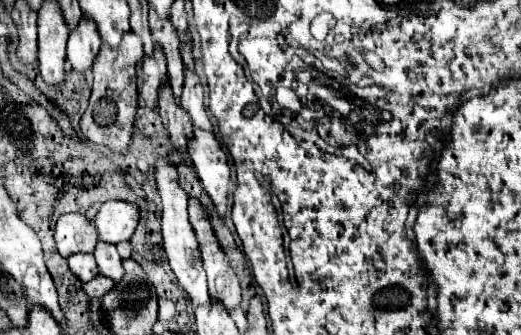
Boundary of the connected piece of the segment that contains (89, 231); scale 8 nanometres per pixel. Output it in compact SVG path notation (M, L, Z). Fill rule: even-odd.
M64 214L56 224L54 240L56 250L64 258L78 252L92 252L96 246L96 228L86 216Z

